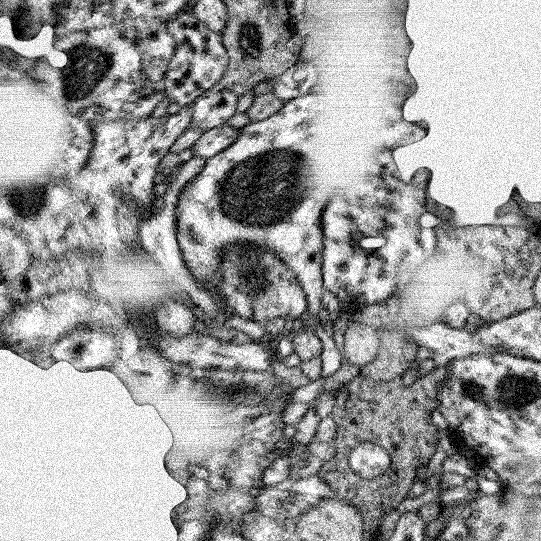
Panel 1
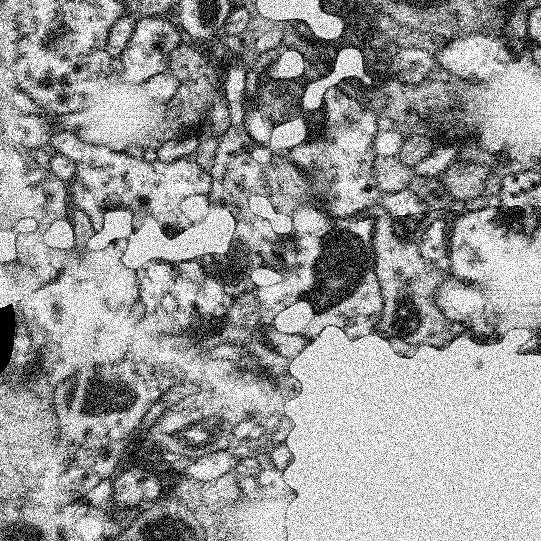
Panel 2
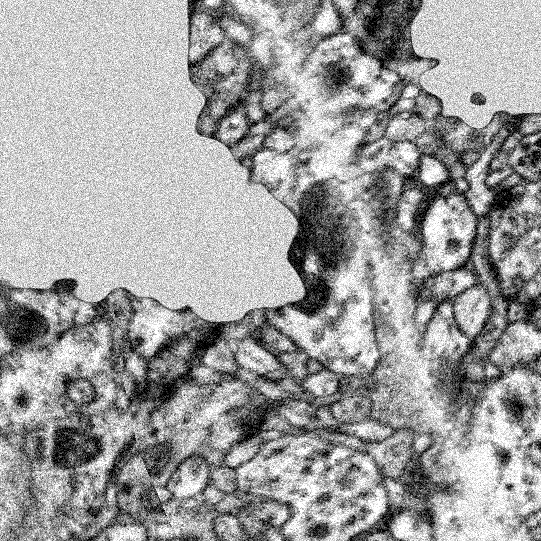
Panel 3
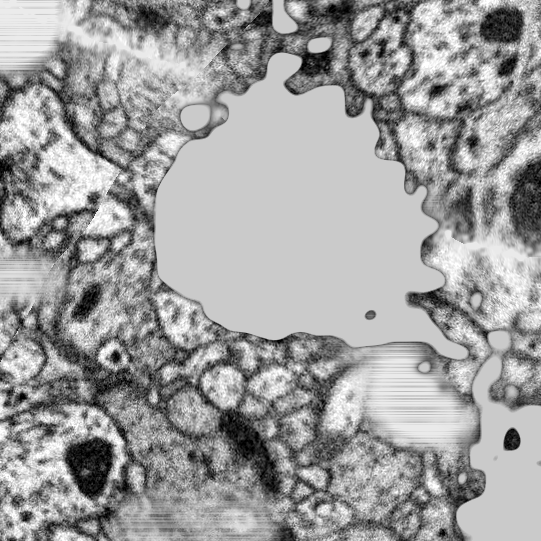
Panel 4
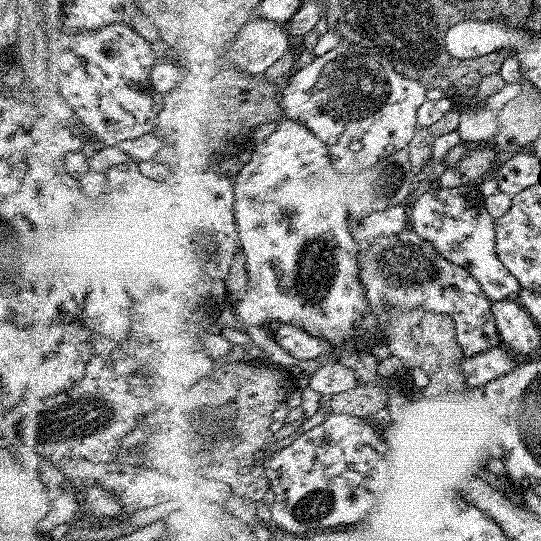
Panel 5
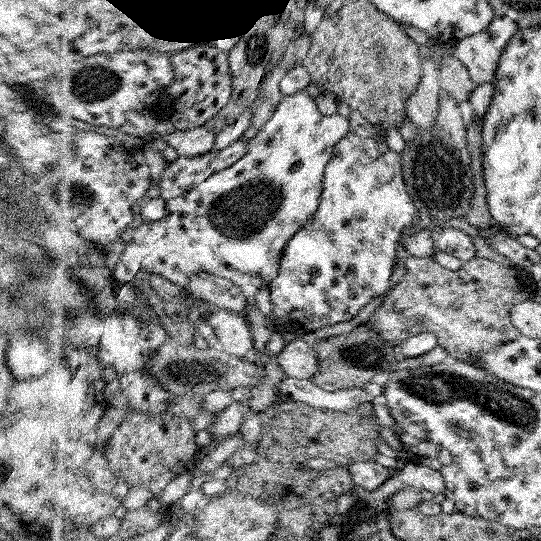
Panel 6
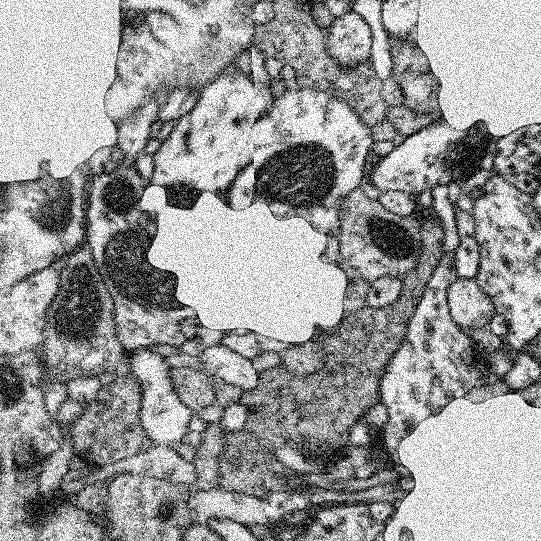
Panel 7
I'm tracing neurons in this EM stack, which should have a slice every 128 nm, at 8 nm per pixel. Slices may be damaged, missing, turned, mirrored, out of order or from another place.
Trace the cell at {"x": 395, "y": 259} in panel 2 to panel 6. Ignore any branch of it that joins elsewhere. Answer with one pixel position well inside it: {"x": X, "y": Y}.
{"x": 466, "y": 306}

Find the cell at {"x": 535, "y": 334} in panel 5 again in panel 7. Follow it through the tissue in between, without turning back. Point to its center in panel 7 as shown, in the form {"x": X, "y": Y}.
{"x": 470, "y": 305}

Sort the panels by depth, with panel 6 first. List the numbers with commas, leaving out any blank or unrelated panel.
6, 1, 4, 7, 3, 2, 5

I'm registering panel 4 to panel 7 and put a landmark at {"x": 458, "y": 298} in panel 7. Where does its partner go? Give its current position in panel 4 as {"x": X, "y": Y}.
{"x": 30, "y": 360}

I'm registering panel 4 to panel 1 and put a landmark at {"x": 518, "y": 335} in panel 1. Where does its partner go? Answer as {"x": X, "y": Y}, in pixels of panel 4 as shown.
{"x": 58, "y": 394}

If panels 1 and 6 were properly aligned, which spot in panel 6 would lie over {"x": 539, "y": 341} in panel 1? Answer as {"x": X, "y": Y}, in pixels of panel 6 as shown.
{"x": 518, "y": 361}

